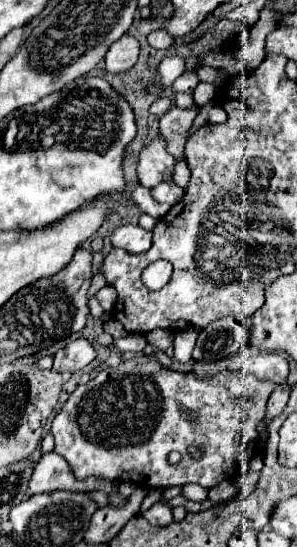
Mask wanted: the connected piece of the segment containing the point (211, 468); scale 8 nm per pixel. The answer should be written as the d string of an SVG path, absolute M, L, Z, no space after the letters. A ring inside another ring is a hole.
M140 355L134 359L122 361L118 367L102 369L94 379L86 385L78 385L76 391L68 397L62 411L56 415L52 423L52 433L56 439L54 451L62 455L76 479L104 479L104 481L130 481L142 483L156 489L166 489L174 485L196 483L200 487L212 489L220 481L228 477L228 471L234 467L238 457L238 437L244 427L246 409L244 409L244 395L246 389L274 389L268 381L258 381L256 377L244 371L220 371L214 377L200 379L196 373L176 373L166 369L156 355ZM180 407L196 411L200 421L192 425L180 417ZM200 447L202 457L194 459L188 449ZM170 451L178 451L182 461L178 465L168 465L166 455Z

